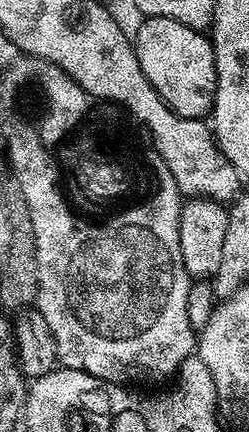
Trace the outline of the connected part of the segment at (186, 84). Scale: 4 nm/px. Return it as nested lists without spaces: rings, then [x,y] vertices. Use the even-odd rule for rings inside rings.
[[[144,16],[139,30],[133,33],[133,44],[137,63],[141,63],[141,71],[145,71],[148,85],[154,87],[160,99],[165,102],[179,117],[206,118],[215,104],[215,88],[217,87],[217,67],[215,66],[215,49],[206,32],[185,27],[185,23],[177,23],[177,19],[168,17]]]

